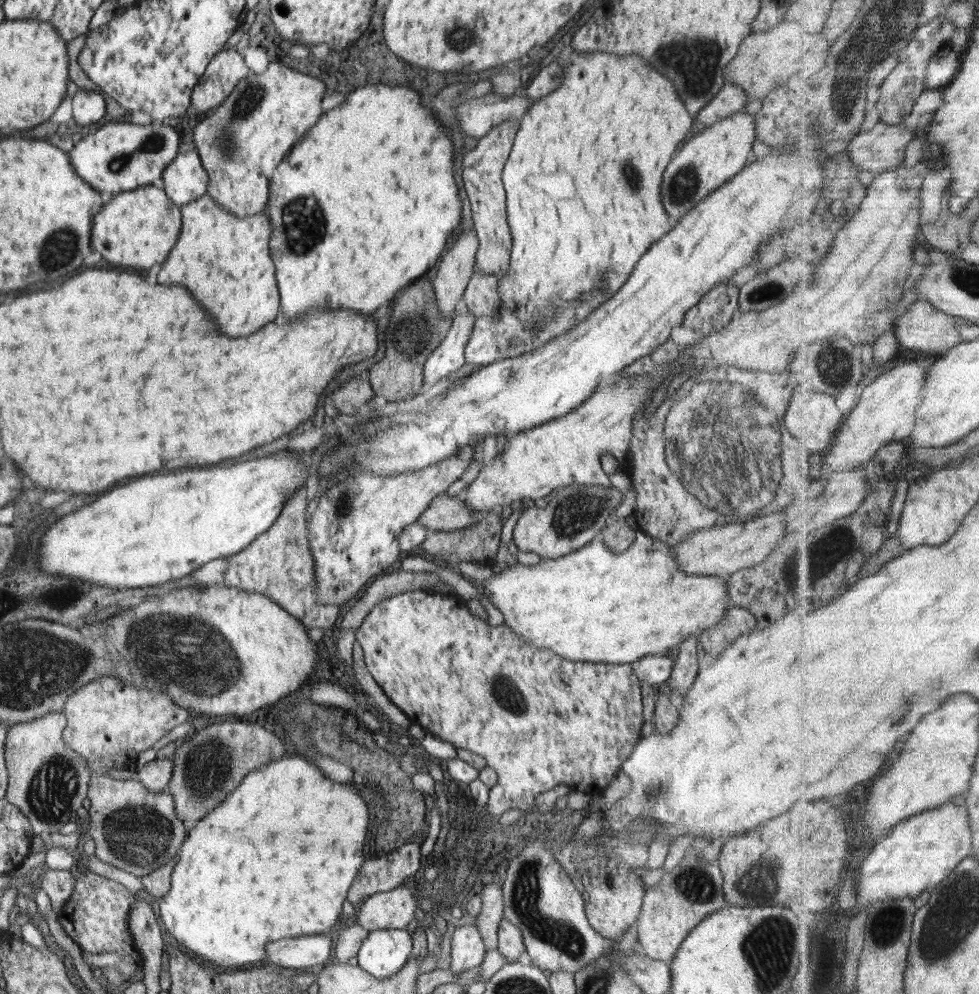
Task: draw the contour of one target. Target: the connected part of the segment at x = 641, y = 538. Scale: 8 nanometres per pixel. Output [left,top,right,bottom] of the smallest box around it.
[482,530,734,664]

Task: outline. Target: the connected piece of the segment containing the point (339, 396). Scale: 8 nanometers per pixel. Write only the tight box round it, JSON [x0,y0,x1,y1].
[331,378,374,415]

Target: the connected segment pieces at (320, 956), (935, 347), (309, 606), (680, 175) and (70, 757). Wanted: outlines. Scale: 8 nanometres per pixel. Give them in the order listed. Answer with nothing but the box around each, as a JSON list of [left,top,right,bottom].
[[266,933,333,968],[895,298,963,354],[225,485,340,630],[660,109,756,228],[5,710,91,835]]

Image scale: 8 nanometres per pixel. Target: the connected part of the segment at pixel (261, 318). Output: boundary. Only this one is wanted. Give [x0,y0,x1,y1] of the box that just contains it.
[158,194,281,336]

